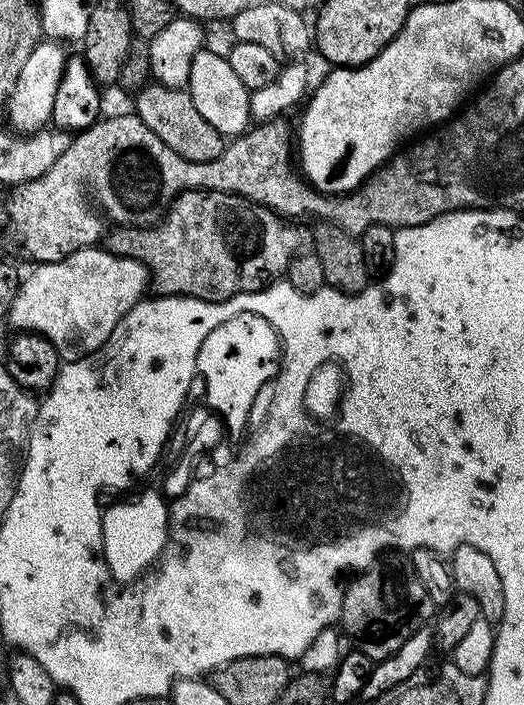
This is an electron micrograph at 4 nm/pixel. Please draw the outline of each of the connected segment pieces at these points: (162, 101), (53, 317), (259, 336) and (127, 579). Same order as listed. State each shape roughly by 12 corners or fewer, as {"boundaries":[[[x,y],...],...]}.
{"boundaries":[[[149,82],[134,115],[190,162],[224,152],[184,88]],[[107,247],[38,264],[6,320],[61,361],[101,348],[150,288]],[[238,314],[199,348],[214,410],[234,433],[278,365],[264,316]],[[149,488],[104,508],[103,556],[130,584],[170,539],[170,508]]]}

